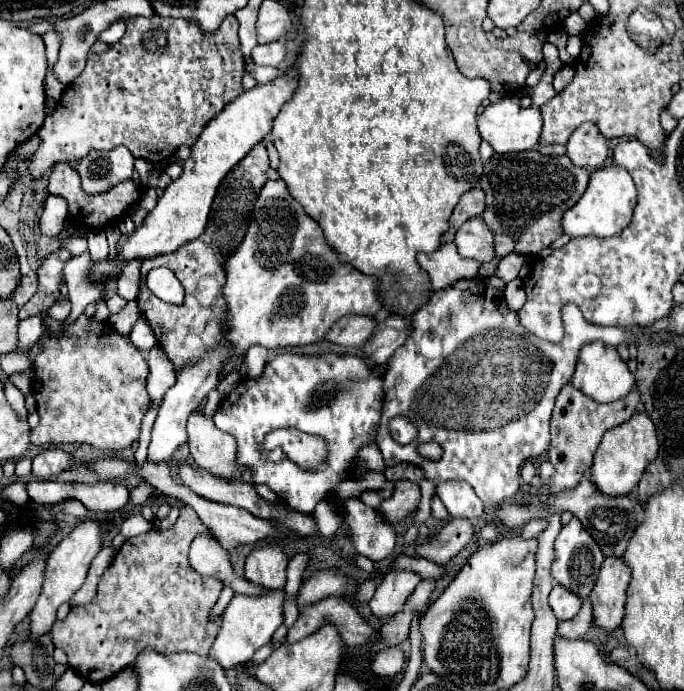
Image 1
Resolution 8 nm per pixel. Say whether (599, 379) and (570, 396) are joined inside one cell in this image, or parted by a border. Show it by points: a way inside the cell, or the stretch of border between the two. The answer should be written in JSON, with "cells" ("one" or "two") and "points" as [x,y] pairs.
{"cells":"two","points":[[571,382],[575,387],[584,391],[585,395],[602,404],[622,399],[635,387]]}

